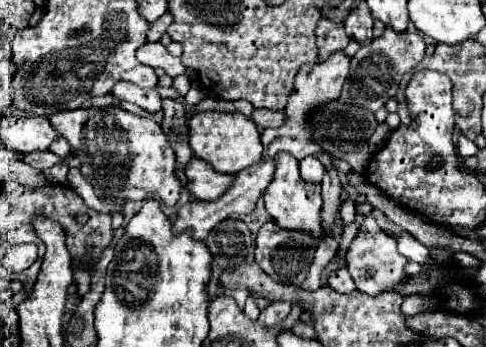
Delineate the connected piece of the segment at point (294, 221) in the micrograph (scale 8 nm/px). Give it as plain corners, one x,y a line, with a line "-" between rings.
279,152
275,158
275,174
271,184
267,186
265,194
265,208
271,214
271,218
275,220
275,224
279,224
285,230
307,230
307,232
315,232
315,236
323,236
321,230
321,186
319,184
307,184
301,180
299,176
299,162
287,154
287,152

